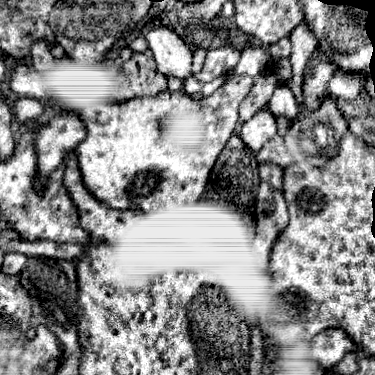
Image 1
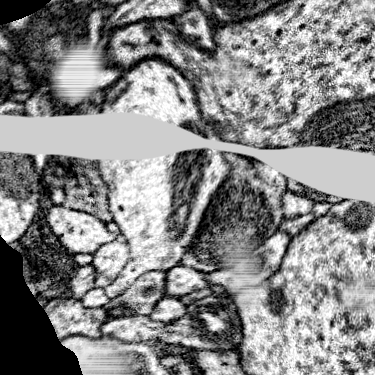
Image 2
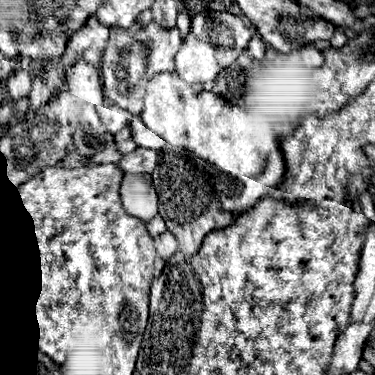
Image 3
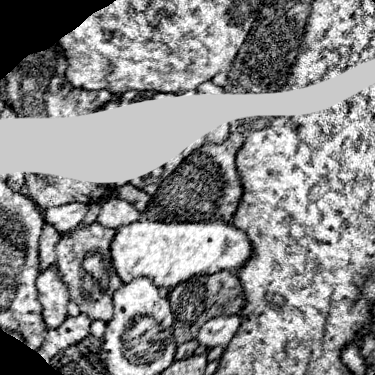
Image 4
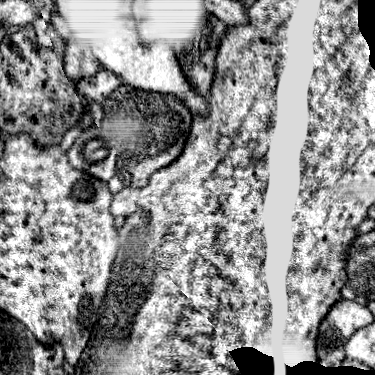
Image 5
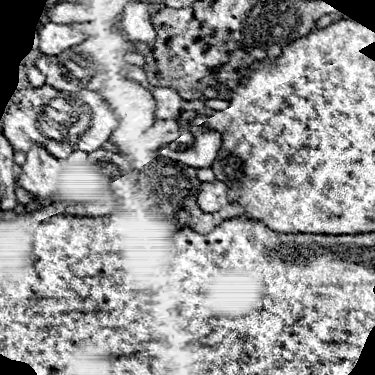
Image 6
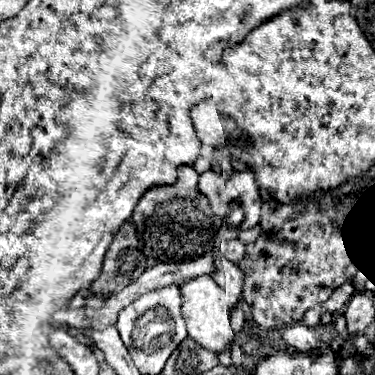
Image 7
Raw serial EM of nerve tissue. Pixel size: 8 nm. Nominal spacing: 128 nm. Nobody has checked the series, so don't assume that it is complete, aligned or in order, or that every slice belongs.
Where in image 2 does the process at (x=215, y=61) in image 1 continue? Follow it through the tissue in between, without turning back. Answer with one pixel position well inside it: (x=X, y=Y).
(x=84, y=281)

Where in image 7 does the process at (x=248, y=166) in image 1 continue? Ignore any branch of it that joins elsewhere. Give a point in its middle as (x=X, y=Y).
(x=175, y=222)

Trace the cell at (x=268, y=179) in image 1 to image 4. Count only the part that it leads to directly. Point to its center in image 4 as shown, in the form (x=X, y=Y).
(x=132, y=194)

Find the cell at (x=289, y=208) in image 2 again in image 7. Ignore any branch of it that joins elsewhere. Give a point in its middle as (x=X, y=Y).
(x=216, y=189)

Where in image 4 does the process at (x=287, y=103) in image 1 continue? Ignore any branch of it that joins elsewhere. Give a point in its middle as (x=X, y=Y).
(x=66, y=218)

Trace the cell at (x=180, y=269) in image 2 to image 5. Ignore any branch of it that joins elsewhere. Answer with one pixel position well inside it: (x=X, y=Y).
(x=80, y=62)

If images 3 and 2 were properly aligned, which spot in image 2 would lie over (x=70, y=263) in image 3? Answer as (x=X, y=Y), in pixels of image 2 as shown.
(x=337, y=313)

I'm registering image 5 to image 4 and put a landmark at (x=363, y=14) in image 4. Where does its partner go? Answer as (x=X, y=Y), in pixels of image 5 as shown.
(x=190, y=369)

